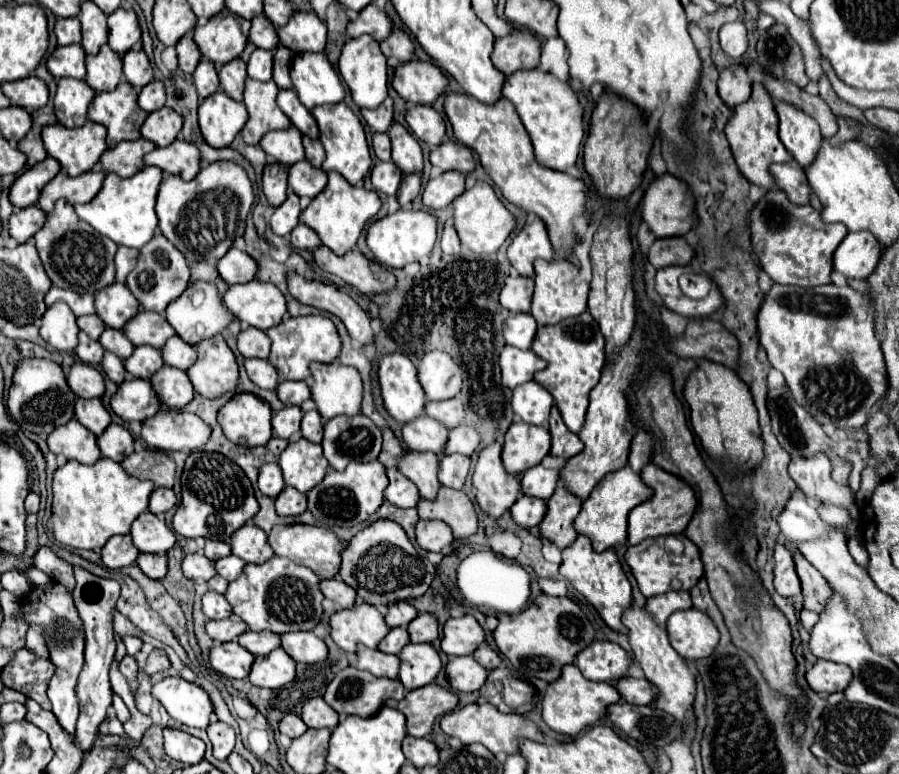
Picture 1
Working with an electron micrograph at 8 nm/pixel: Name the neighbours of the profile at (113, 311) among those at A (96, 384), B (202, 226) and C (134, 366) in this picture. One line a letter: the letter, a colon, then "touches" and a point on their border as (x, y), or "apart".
A: apart
B: apart
C: apart

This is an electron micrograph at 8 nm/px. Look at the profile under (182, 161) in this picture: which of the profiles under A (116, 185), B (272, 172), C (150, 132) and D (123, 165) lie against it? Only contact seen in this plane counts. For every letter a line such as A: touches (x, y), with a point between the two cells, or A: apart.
A: touches (157, 167)
B: apart
C: touches (169, 144)
D: touches (147, 153)

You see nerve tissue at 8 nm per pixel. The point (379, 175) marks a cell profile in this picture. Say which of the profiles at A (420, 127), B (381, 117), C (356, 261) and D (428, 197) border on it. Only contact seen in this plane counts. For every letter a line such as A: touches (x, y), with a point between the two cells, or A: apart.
A: apart
B: apart
C: apart
D: apart

